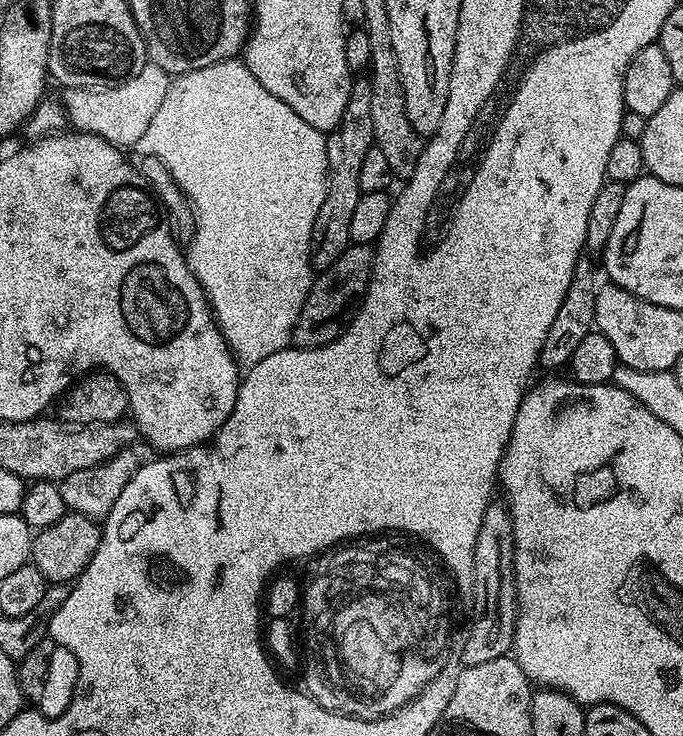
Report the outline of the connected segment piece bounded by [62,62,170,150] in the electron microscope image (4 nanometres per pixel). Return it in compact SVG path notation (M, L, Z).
M147 63L144 69L126 82L115 84L109 88L69 88L62 96L64 113L68 115L68 121L73 129L81 132L93 132L96 136L102 137L106 142L116 145L121 150L128 150L128 147L139 145L142 134L150 126L154 114L158 114L158 106L162 106L163 100L168 93L170 83L169 73L162 71L157 64Z

